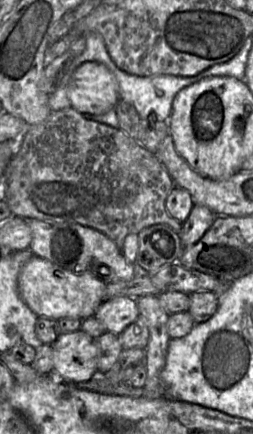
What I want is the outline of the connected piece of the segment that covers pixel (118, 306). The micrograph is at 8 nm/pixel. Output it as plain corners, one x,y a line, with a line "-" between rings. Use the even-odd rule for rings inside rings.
129,296
105,299
94,315
104,325
107,332
115,335
121,334
139,316
137,299

